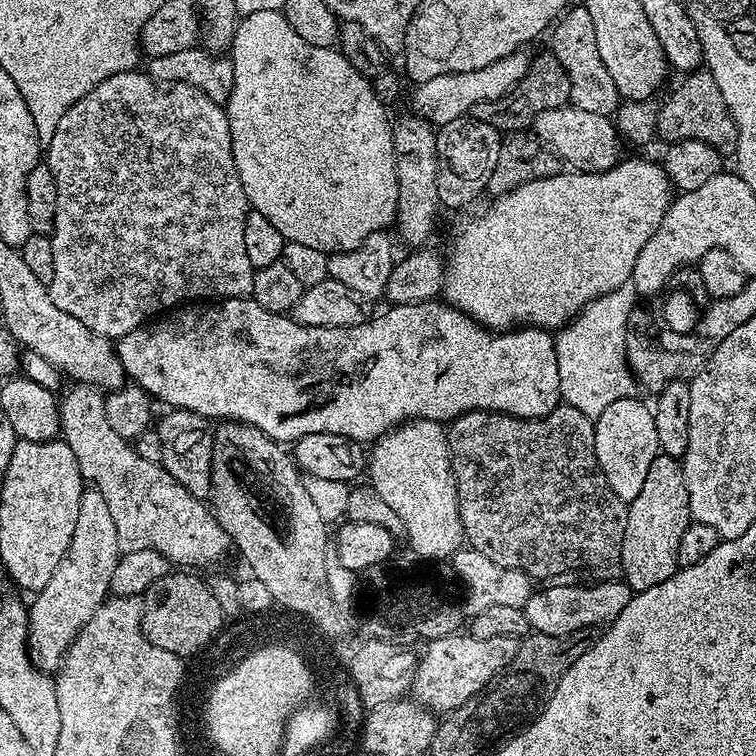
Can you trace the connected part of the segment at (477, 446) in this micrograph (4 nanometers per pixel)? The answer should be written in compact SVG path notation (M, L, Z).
M561 403L550 414L542 418L527 420L517 416L507 416L501 412L464 412L450 424L450 447L453 457L458 458L458 491L460 493L460 521L464 527L464 540L478 554L486 554L490 562L498 562L498 566L506 566L510 570L522 570L536 582L547 582L551 576L572 574L575 568L585 568L593 572L597 581L619 580L622 576L622 538L626 530L628 504L610 490L602 470L598 466L598 458L594 450L594 434L596 425L593 417L582 414L582 410L574 410L574 406Z

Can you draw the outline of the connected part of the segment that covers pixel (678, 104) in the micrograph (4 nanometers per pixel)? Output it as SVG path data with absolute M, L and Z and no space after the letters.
M706 70L689 72L683 77L684 80L668 96L668 101L659 105L656 114L656 136L664 139L668 144L682 142L683 139L697 139L698 142L708 143L719 150L732 150L736 147L736 123L726 106L722 102L722 90L718 90L718 82Z

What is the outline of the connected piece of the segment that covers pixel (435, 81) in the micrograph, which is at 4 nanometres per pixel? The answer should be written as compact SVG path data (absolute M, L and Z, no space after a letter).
M527 51L512 52L506 58L498 58L498 62L490 62L490 66L482 66L478 70L465 72L447 72L438 78L430 78L426 82L416 84L416 93L412 96L415 115L424 120L431 120L439 126L446 122L454 122L459 116L471 113L478 102L486 102L494 98L502 98L502 94L511 92L522 82L530 63Z

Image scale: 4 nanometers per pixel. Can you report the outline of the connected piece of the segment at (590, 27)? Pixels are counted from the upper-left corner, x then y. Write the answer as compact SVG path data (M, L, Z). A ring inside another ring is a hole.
M572 6L555 21L551 29L552 44L550 51L558 62L562 62L562 70L566 70L566 78L570 78L568 98L571 107L578 110L590 110L590 114L612 116L619 109L622 97L618 86L614 86L614 78L606 71L602 62L602 54L598 54L598 38L594 38L594 18L590 18L590 10L583 6Z

